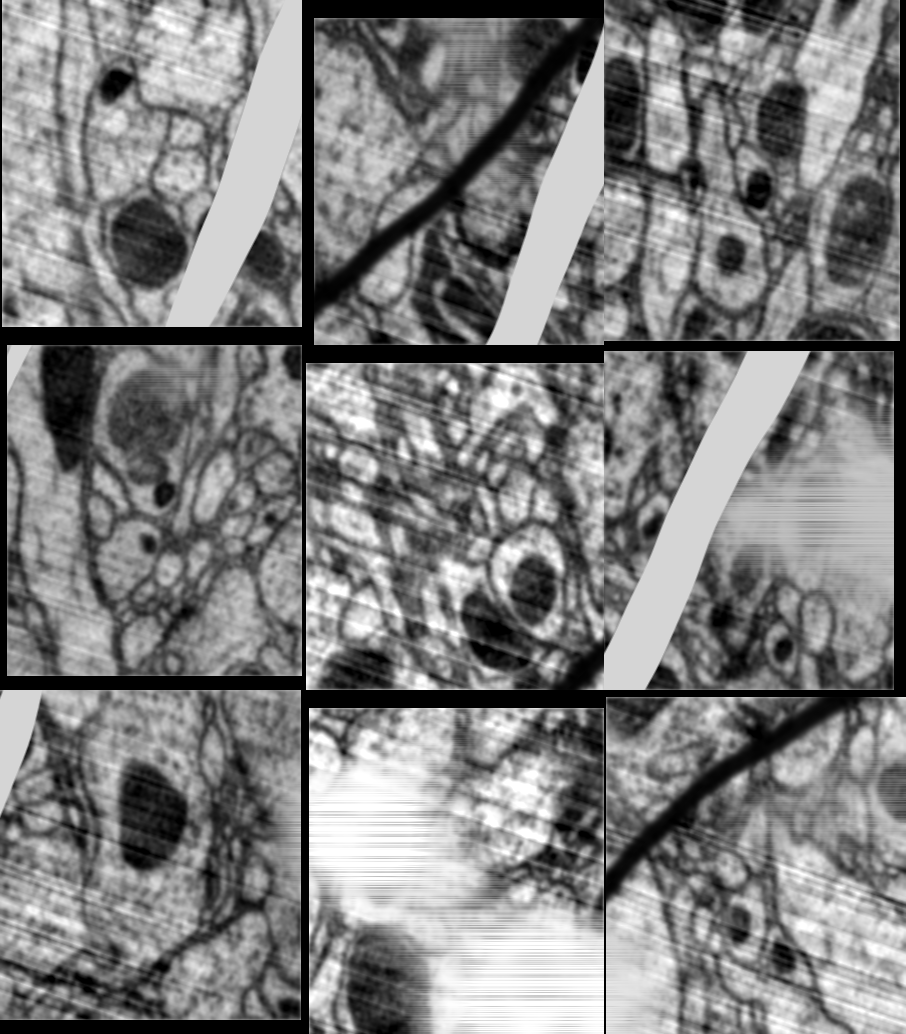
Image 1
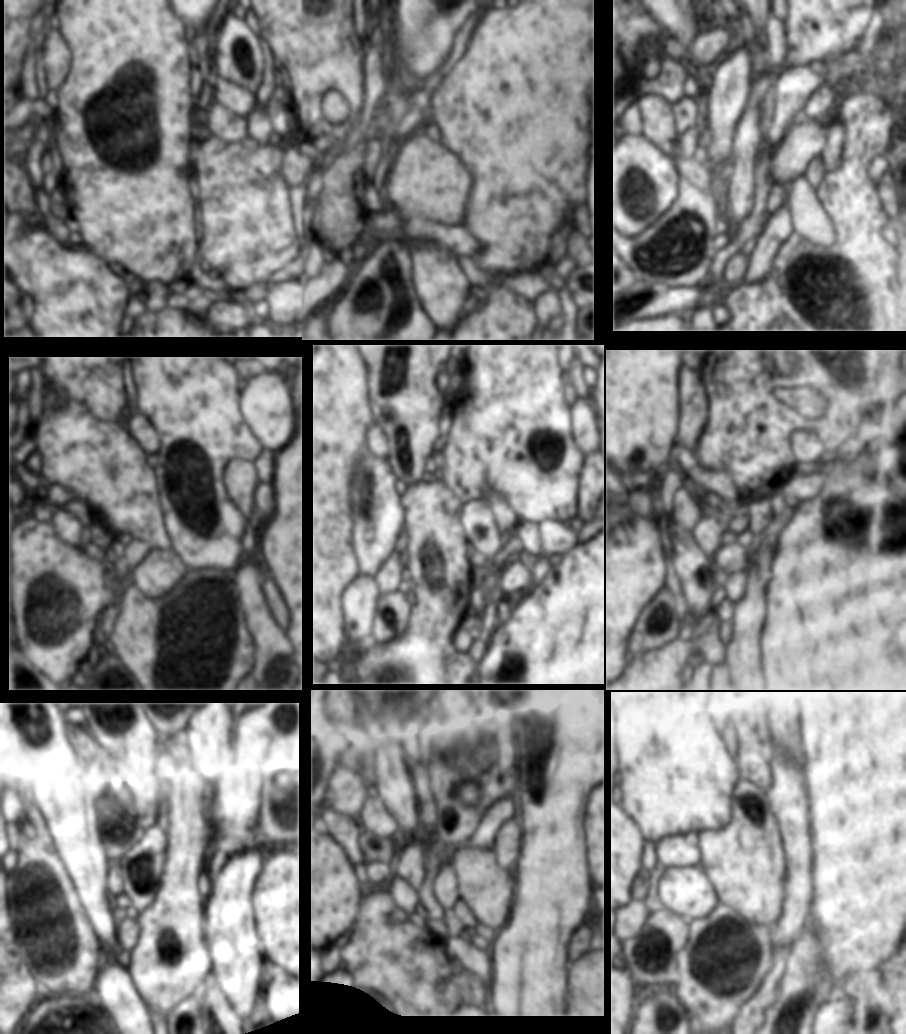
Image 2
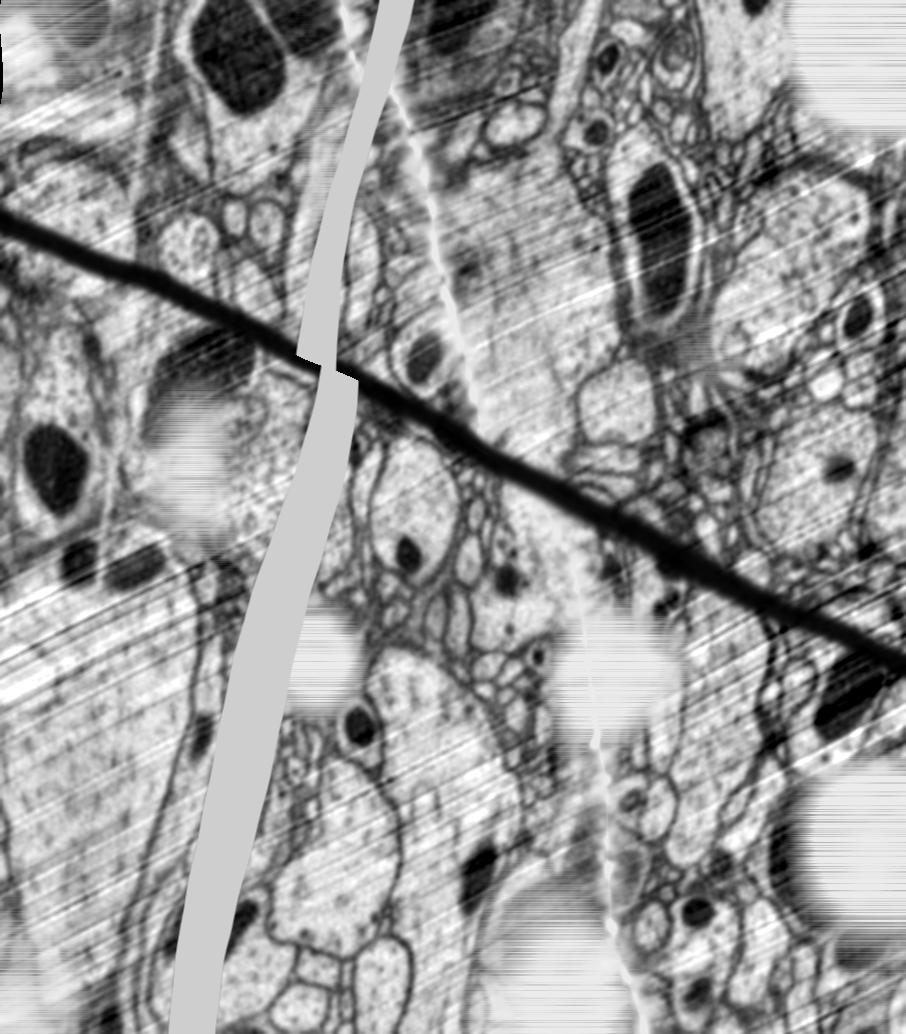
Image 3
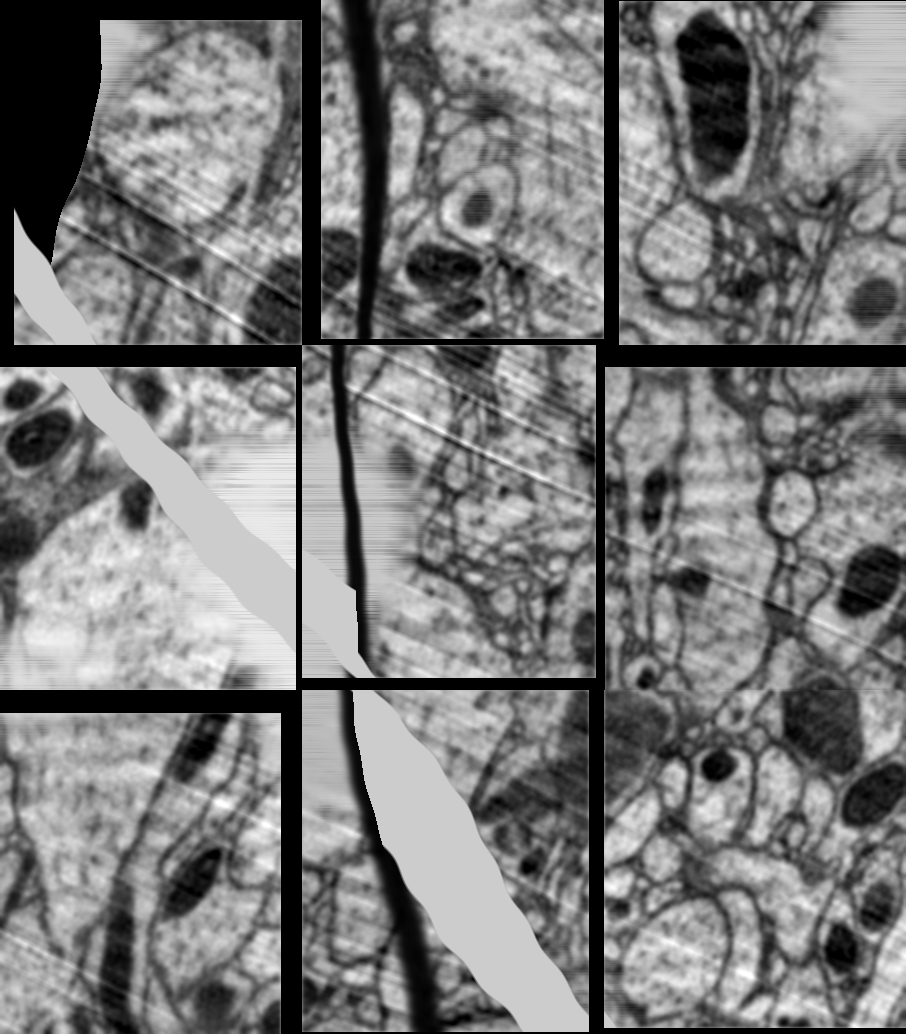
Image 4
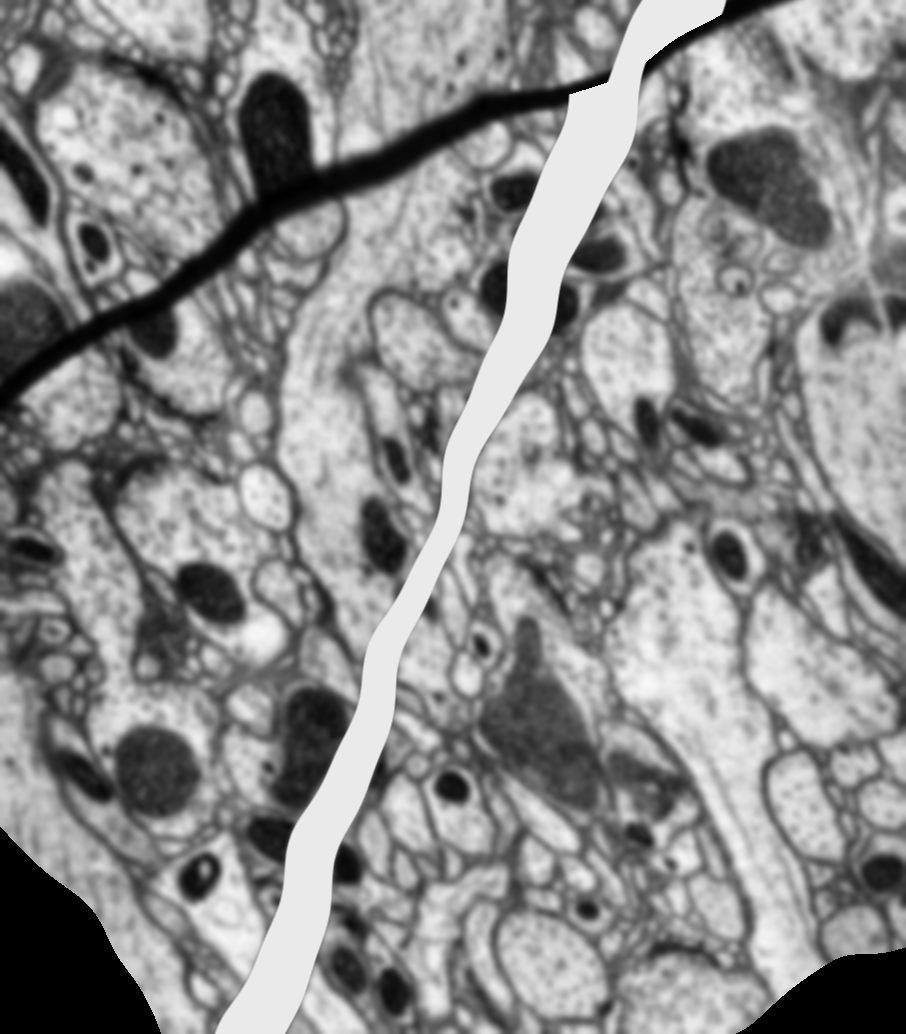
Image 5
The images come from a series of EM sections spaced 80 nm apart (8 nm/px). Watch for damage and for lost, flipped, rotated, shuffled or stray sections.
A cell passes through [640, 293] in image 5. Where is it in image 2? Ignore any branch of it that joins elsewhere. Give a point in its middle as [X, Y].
[694, 407]

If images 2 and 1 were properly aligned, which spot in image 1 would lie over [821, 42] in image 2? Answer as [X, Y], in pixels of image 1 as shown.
[337, 423]

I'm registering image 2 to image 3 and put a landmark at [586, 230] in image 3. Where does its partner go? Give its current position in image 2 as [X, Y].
[507, 28]

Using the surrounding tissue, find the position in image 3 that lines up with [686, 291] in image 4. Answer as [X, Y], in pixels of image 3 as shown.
[633, 458]

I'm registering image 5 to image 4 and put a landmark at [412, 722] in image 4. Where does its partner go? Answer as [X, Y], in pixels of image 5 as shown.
[712, 669]

